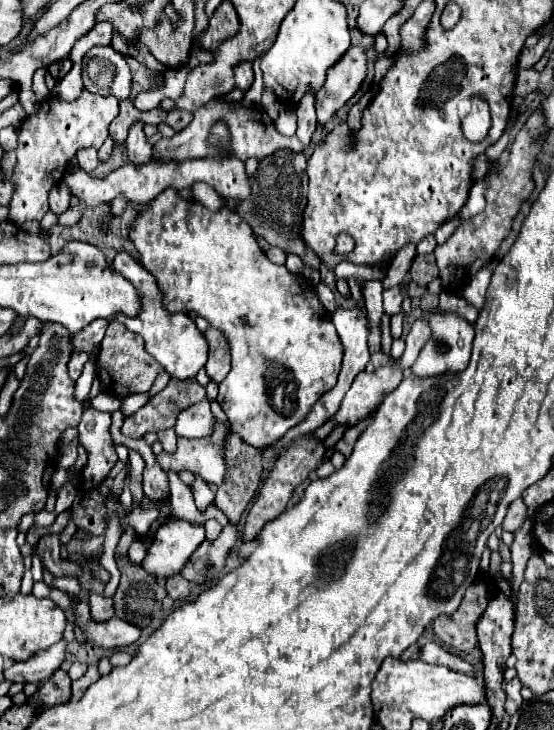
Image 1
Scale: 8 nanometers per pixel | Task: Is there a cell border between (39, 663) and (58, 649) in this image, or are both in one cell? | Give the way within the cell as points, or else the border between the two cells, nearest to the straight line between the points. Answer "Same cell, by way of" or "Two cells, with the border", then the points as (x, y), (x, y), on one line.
Same cell, by way of (49, 659)

